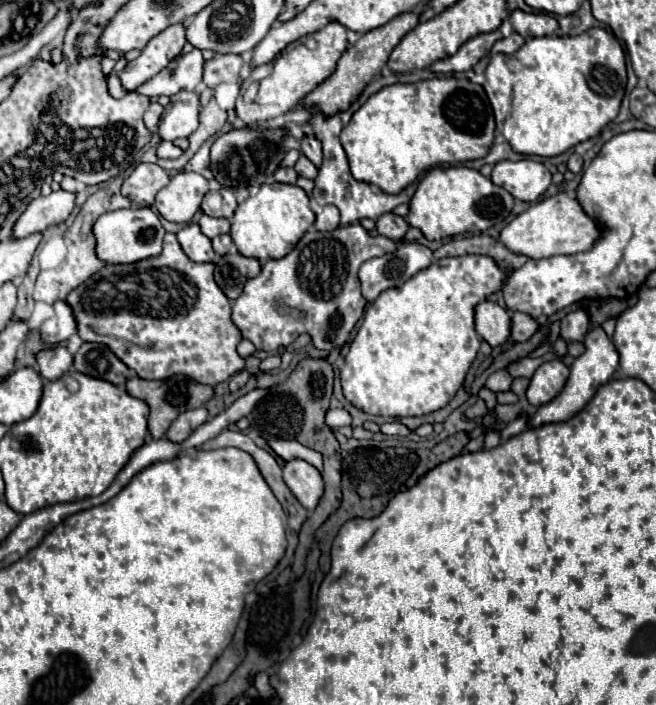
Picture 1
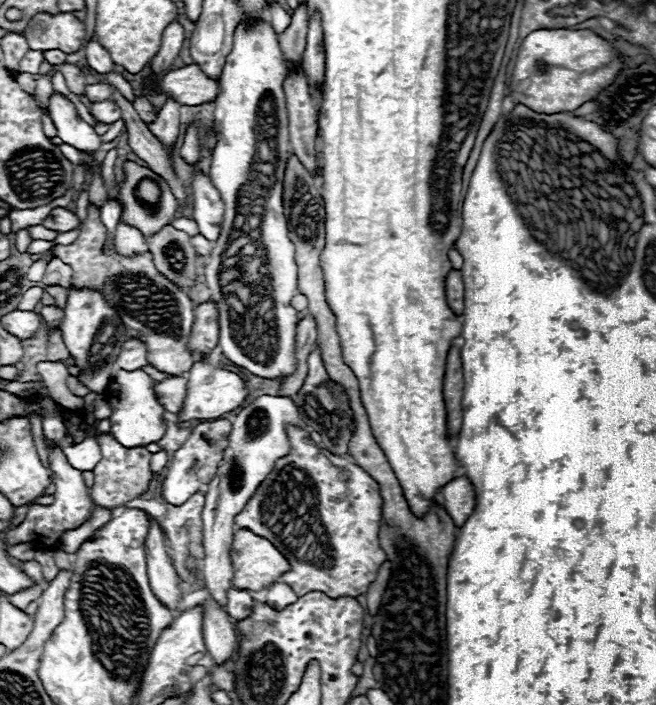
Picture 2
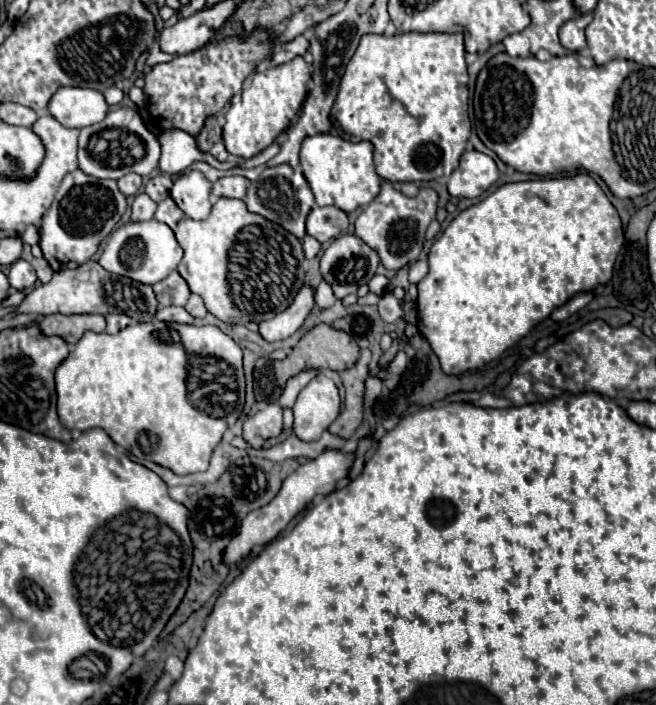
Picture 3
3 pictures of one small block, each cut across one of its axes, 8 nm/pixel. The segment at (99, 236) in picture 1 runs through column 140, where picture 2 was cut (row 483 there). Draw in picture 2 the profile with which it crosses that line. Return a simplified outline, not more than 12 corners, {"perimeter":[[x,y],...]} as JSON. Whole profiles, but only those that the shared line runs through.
{"perimeter":[[258,396],[232,418],[228,448],[206,486],[202,572],[226,608],[234,516],[274,460],[290,398]]}

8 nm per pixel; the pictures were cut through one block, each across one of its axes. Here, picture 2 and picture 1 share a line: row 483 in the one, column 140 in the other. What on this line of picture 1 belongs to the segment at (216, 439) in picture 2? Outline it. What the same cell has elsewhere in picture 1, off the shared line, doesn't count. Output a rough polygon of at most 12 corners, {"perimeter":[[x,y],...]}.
{"perimeter":[[138,164],[124,180],[122,196],[150,208],[170,182],[158,164]]}

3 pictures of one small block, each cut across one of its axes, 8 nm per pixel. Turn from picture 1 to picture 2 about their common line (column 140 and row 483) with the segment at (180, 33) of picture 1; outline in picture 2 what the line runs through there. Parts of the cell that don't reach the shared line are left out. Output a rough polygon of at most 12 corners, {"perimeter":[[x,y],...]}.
{"perimeter":[[48,450],[54,502],[32,504],[6,542],[56,548],[96,508],[82,472]]}

